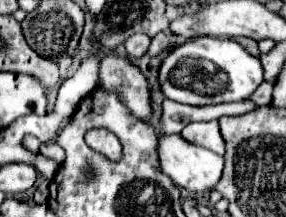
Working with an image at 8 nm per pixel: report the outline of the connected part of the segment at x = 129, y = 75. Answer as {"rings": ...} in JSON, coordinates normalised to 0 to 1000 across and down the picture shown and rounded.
{"rings":[[[374,249],[353,286],[353,350],[339,396],[402,406],[437,461],[437,479],[472,516],[472,535],[521,562],[528,544],[521,369],[465,286],[451,286],[444,258]]]}

